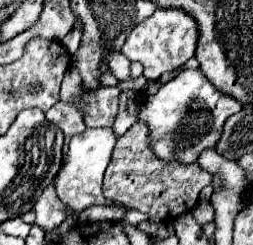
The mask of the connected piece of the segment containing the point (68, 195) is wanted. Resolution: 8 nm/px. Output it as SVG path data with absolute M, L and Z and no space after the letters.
M87 128L85 132L71 138L69 150L63 158L63 166L53 180L55 192L63 204L67 204L73 210L85 210L85 208L95 205L112 205L112 203L106 203L107 199L101 192L101 180L103 180L103 172L111 160L115 142L117 140L115 140L115 134L111 128Z

